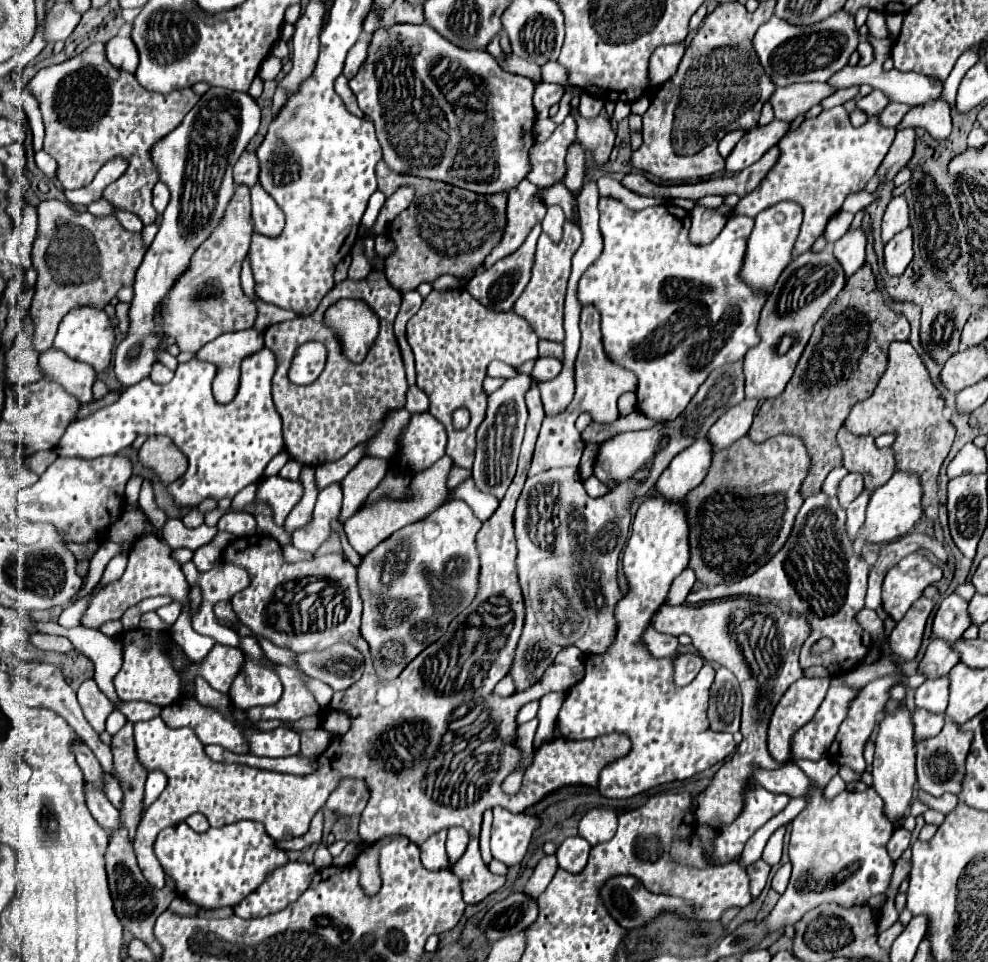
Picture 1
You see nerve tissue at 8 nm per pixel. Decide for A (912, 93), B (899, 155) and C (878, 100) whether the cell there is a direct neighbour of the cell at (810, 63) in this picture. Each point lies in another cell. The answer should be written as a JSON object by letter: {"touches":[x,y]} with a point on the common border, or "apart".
{"A":{"touches":[836,71]},"B":"apart","C":"apart"}

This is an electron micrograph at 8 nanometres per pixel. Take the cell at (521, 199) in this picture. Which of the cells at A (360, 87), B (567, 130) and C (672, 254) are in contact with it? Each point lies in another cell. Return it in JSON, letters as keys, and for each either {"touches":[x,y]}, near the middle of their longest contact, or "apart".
{"A":{"touches":[516,185]},"B":{"touches":[534,183]},"C":"apart"}

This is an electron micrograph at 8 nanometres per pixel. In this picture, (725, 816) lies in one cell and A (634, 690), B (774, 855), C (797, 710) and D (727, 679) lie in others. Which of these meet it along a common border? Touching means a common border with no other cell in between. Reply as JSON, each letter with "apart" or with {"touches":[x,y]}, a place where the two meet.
{"A":{"touches":[655,612]},"B":"apart","C":{"touches":[769,720]},"D":{"touches":[740,690]}}

